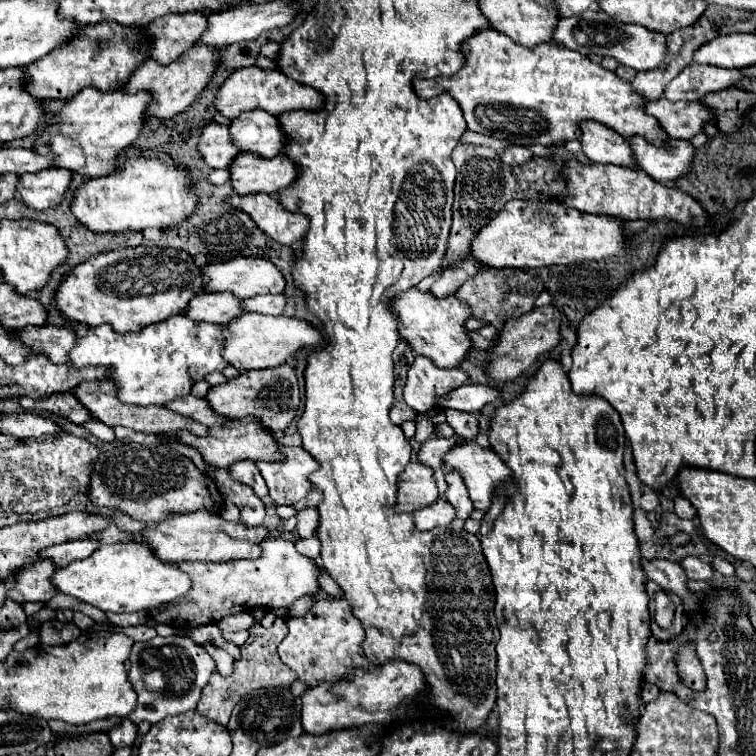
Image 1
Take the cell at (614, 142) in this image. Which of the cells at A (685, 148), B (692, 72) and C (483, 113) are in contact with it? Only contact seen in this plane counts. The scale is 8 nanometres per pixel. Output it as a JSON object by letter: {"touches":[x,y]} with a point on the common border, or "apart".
{"A":{"touches":[631,152]},"B":"apart","C":{"touches":[602,124]}}

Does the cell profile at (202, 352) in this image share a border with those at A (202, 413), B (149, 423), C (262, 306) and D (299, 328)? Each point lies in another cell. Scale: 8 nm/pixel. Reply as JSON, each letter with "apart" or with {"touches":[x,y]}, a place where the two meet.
{"A":{"touches":[175,398]},"B":{"touches":[126,403]},"C":"apart","D":{"touches":[222,345]}}

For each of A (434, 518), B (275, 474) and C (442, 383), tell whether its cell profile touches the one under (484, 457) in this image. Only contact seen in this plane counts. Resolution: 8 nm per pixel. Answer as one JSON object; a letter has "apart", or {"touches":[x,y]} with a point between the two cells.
{"A":"apart","B":"apart","C":"apart"}

